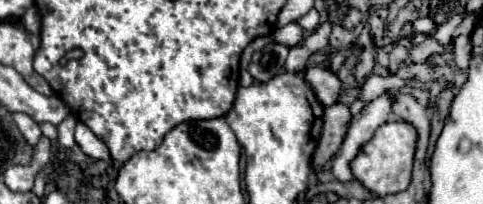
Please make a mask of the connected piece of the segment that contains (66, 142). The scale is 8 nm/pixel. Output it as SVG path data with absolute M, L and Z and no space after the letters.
M70 114L64 118L64 122L60 122L58 126L58 142L60 146L64 148L72 148L76 142L74 142L74 126L76 126L76 118Z

